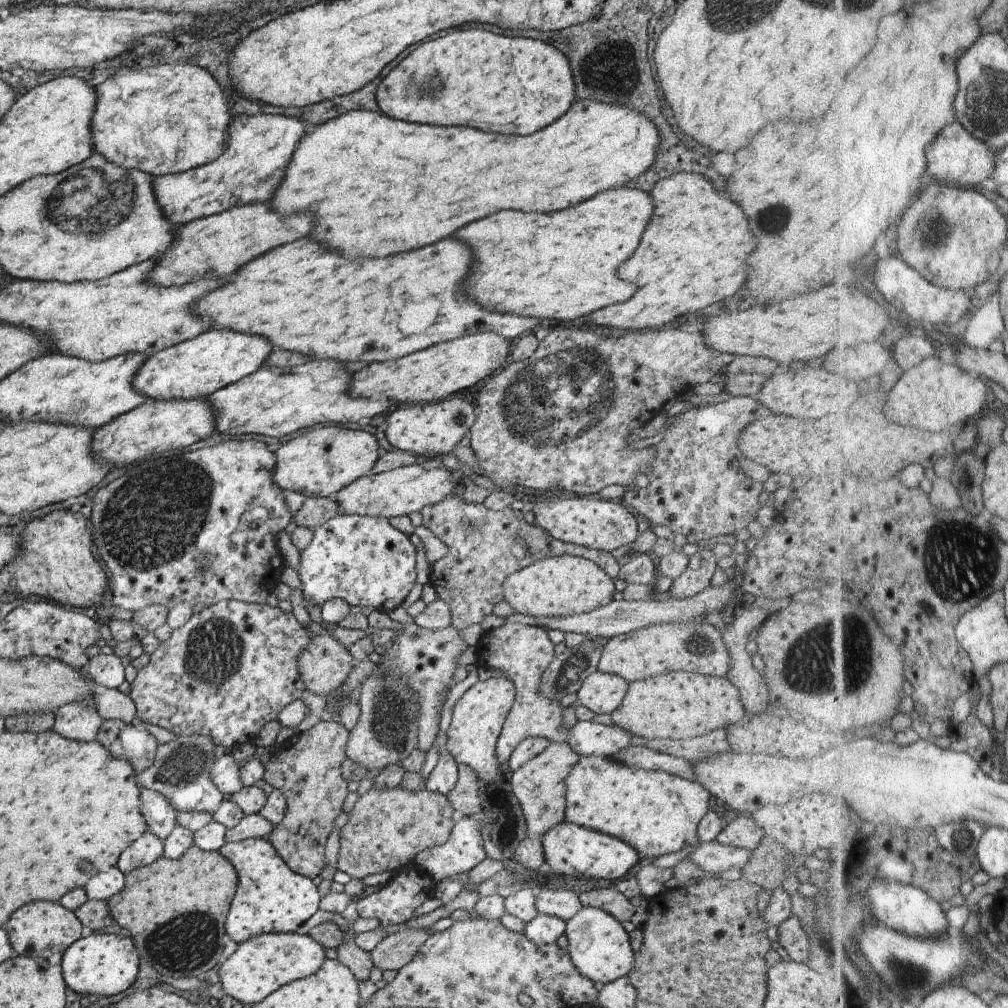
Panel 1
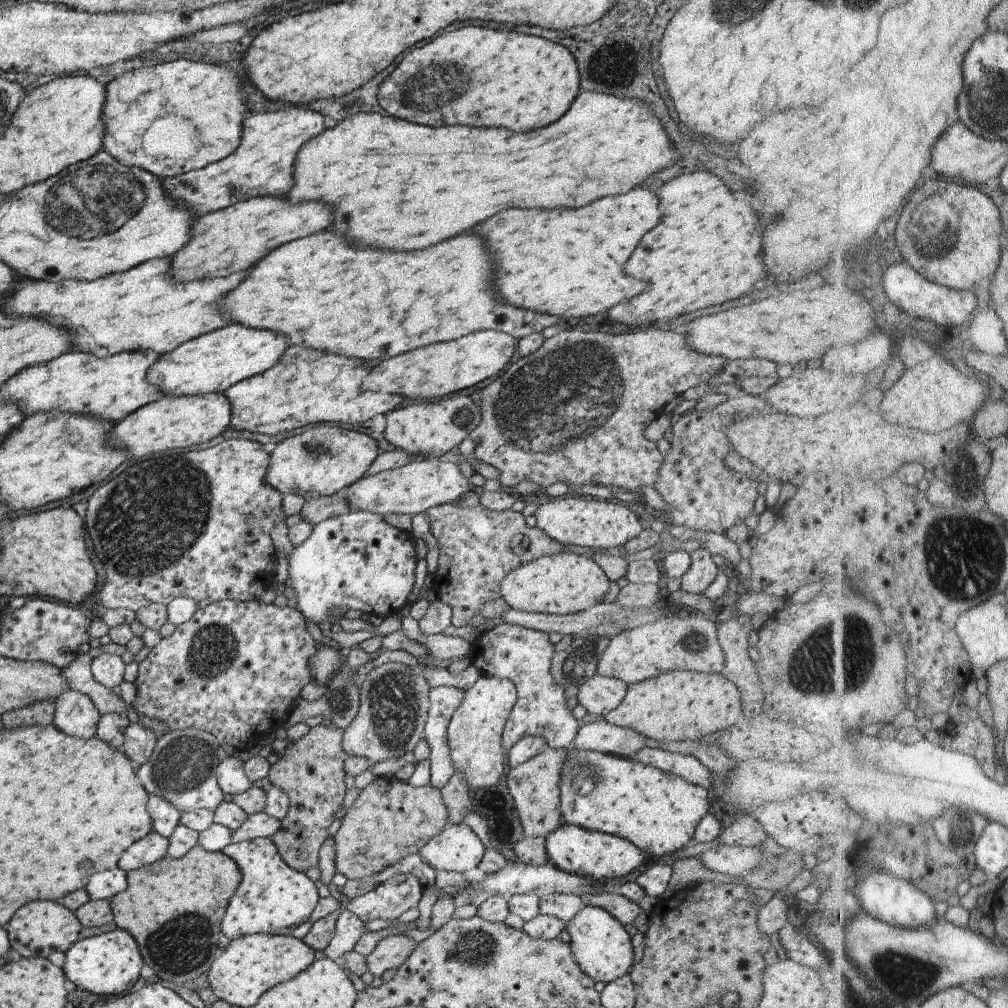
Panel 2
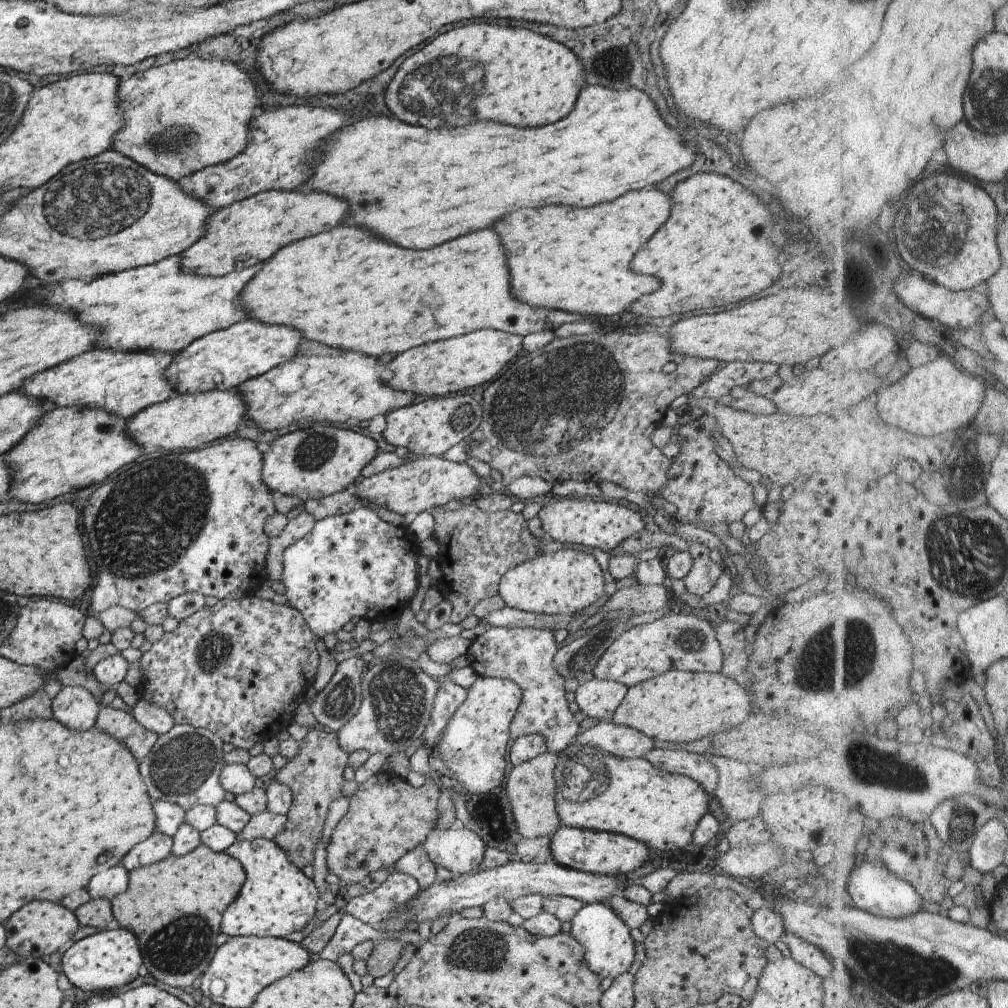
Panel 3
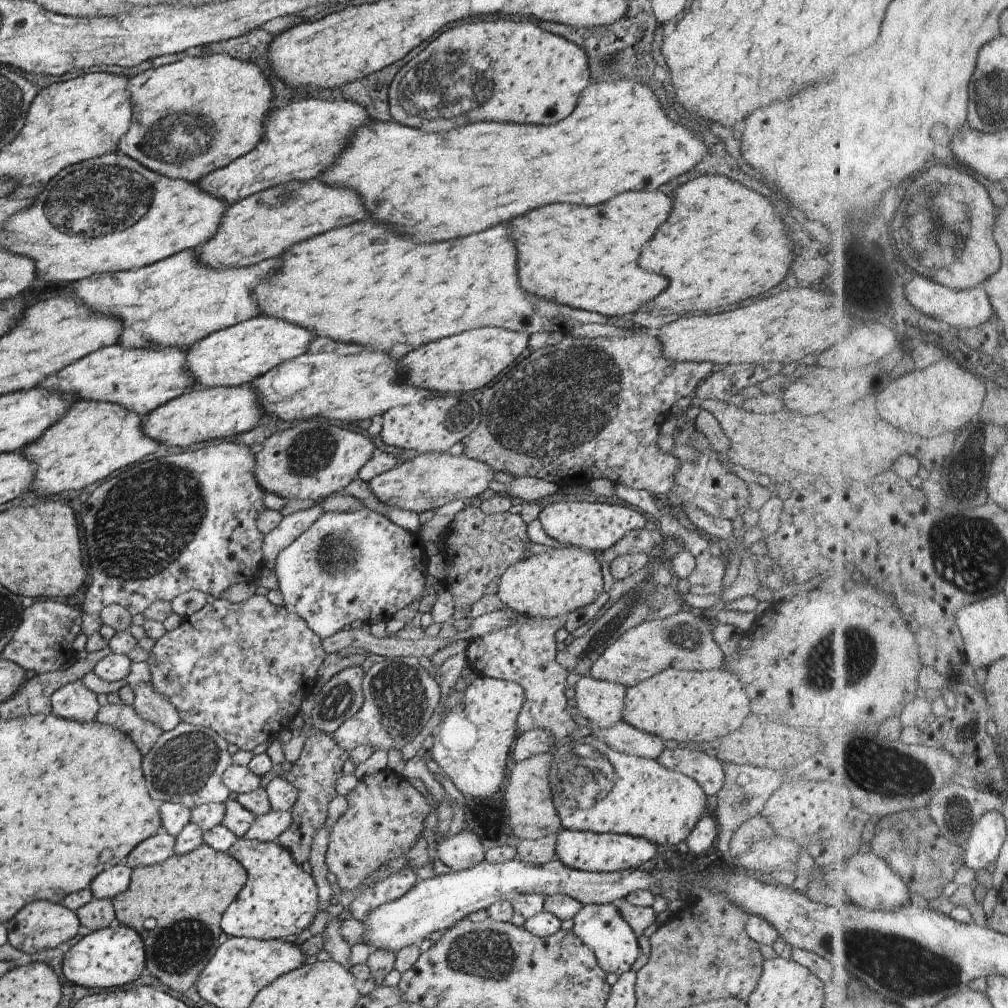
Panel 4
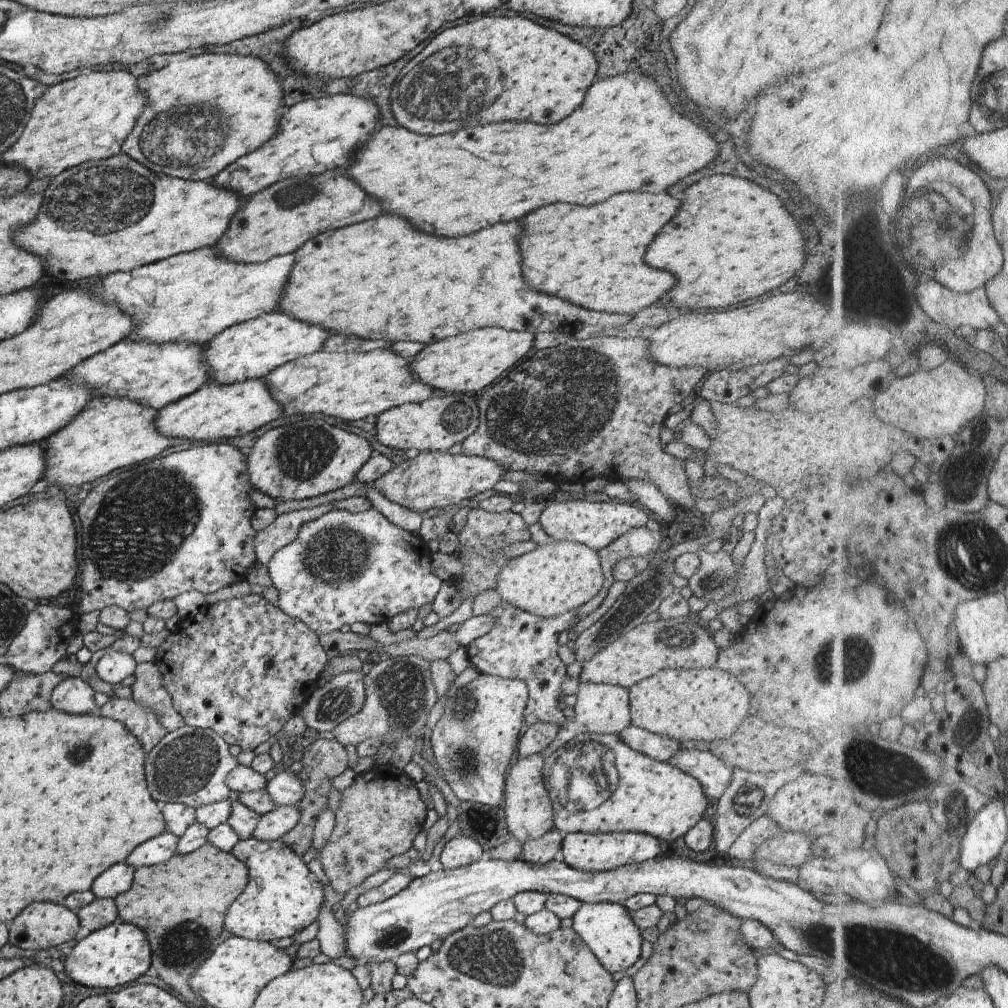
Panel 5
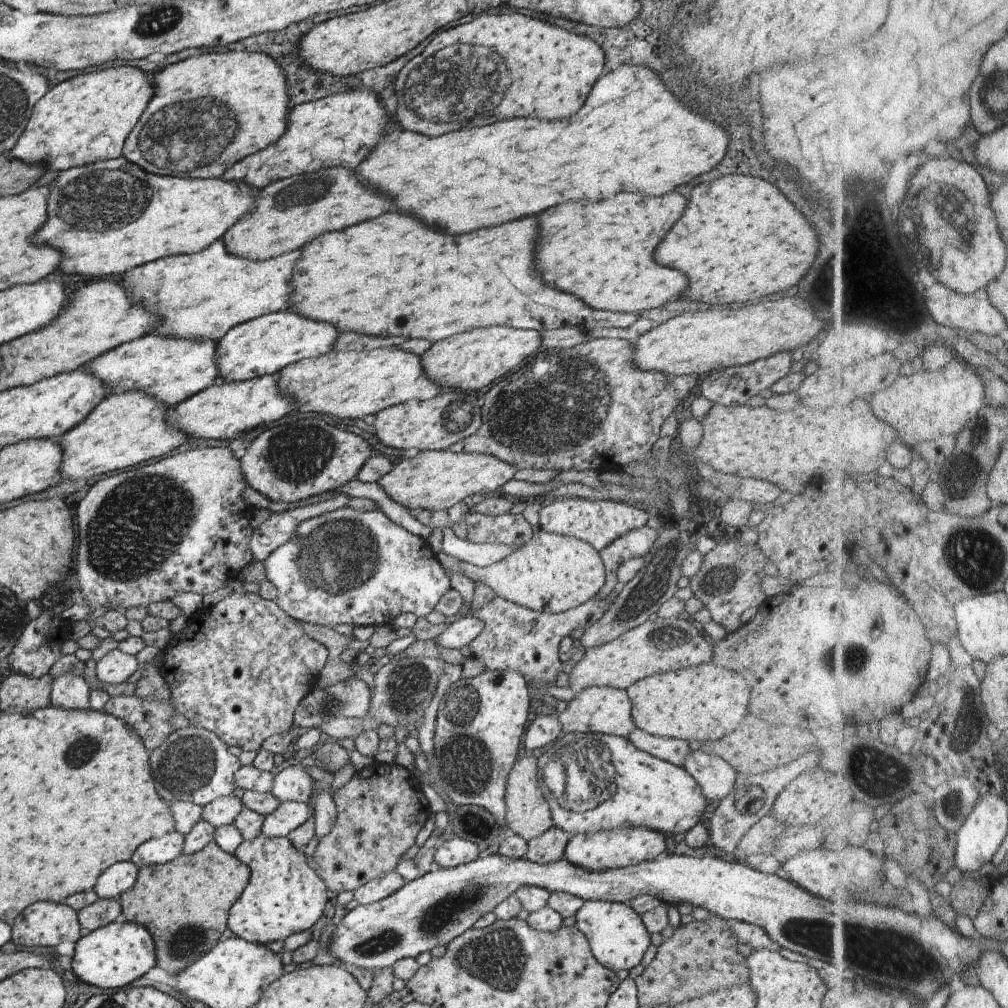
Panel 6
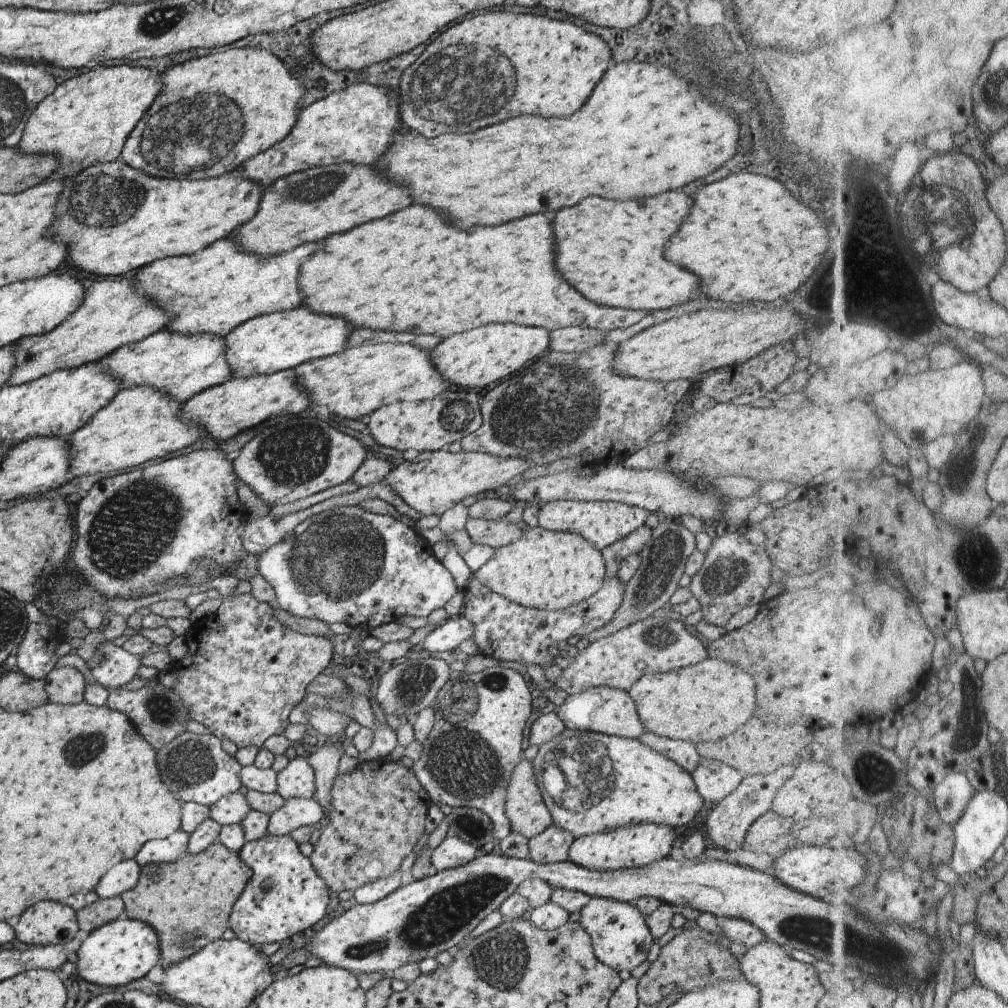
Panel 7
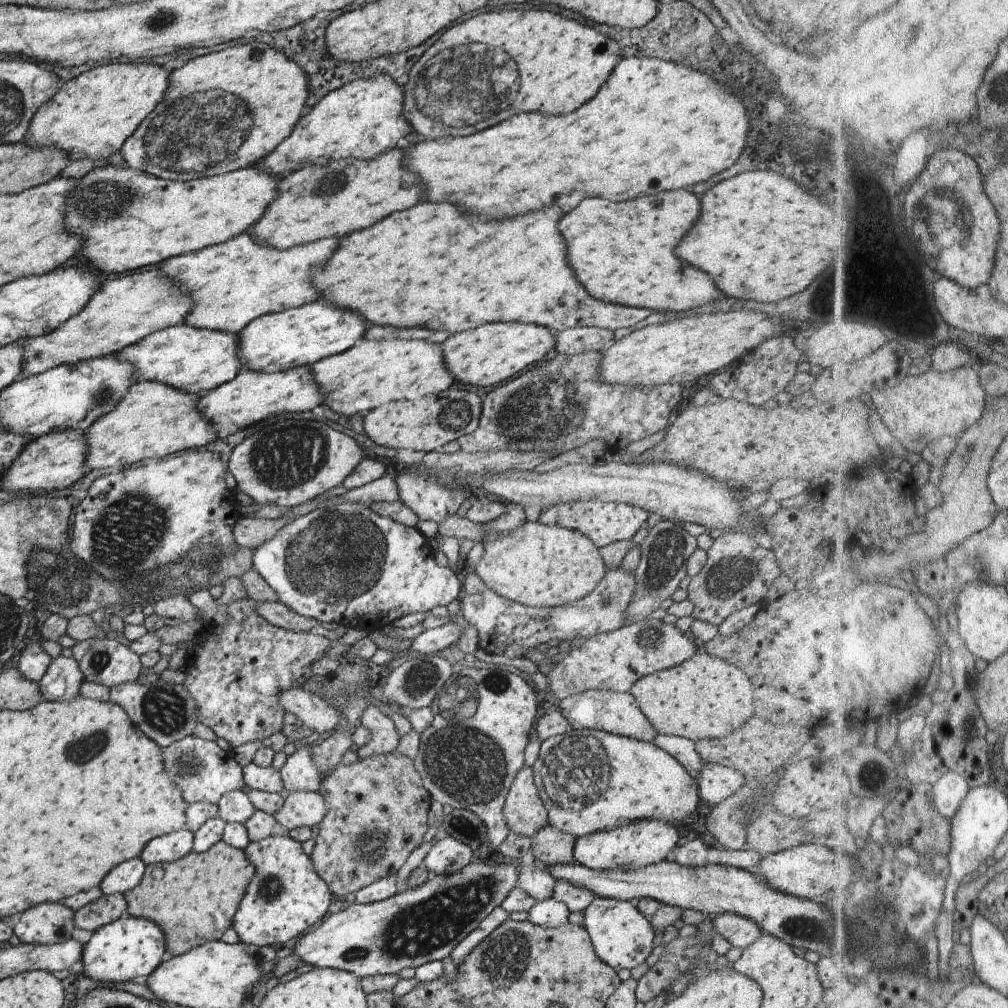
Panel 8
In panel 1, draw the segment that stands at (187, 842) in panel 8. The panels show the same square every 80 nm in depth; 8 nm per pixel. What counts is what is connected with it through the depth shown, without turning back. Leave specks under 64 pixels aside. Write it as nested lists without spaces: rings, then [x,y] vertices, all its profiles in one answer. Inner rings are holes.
[[[146,830],[119,855],[114,864],[123,874],[151,864],[164,854],[164,841]]]

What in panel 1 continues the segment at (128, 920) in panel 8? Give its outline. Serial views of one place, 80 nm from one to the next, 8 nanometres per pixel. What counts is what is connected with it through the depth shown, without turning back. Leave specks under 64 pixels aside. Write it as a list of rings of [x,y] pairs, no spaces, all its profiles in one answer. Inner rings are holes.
[[[94,934],[78,938],[63,952],[59,962],[66,986],[83,996],[111,996],[133,984],[138,971],[139,956],[133,940],[121,934]]]

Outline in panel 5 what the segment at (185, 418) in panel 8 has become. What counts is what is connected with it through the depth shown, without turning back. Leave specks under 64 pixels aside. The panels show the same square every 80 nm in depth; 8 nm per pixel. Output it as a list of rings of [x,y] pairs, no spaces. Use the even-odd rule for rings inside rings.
[[[93,396],[61,430],[39,443],[47,452],[42,480],[50,486],[75,486],[93,482],[118,468],[139,464],[164,449],[182,444],[179,438],[166,438],[155,428],[156,410],[140,403],[113,397]]]

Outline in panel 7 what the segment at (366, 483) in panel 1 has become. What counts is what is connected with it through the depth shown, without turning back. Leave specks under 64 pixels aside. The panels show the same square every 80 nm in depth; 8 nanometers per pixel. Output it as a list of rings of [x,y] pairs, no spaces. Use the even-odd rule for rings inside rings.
[[[421,451],[411,461],[404,460],[391,469],[382,479],[388,487],[409,507],[419,514],[440,515],[462,498],[482,491],[495,490],[498,486],[507,485],[510,480],[531,466],[526,459],[518,456],[498,457],[489,453],[459,451],[449,453],[439,451]]]

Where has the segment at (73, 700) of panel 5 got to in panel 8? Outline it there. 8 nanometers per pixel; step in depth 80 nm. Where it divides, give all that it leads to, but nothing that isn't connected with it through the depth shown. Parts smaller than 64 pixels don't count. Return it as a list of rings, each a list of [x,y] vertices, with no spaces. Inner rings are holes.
[[[59,656],[50,662],[37,683],[47,700],[70,701],[78,695],[83,680],[77,662],[72,657]]]

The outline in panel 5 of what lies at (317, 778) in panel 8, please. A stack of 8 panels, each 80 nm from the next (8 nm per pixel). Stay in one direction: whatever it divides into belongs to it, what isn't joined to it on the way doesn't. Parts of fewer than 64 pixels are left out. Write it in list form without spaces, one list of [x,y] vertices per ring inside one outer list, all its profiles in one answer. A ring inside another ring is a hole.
[[[287,770],[273,776],[264,790],[275,807],[299,805],[303,798],[303,786],[299,782],[299,776]]]

